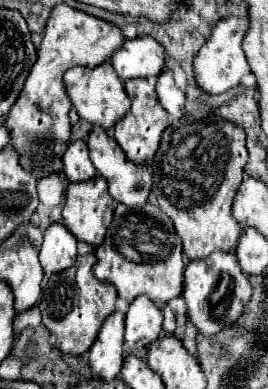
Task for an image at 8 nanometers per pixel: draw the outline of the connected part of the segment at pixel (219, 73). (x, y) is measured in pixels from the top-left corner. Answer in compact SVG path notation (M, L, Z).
M229 16L229 18L221 18L209 40L203 44L203 48L199 50L199 54L195 56L195 76L197 76L197 84L209 92L209 94L223 94L229 88L235 88L241 84L241 78L251 74L247 56L243 52L243 38L249 30L249 16Z

